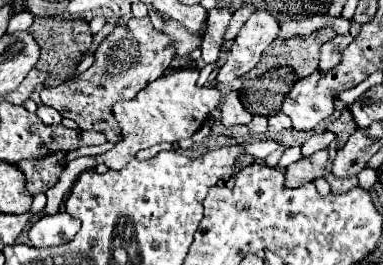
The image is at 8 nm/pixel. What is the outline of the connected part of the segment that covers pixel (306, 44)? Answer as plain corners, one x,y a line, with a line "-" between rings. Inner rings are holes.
323,27
305,37
291,37
287,39
287,61
283,55
279,55
279,63
273,63
273,65
289,67
295,71
297,79
303,79
317,69
321,45
333,37
335,37
335,31
331,27

